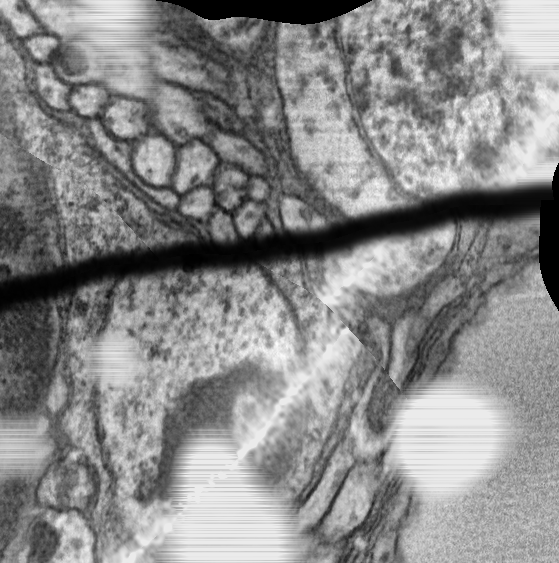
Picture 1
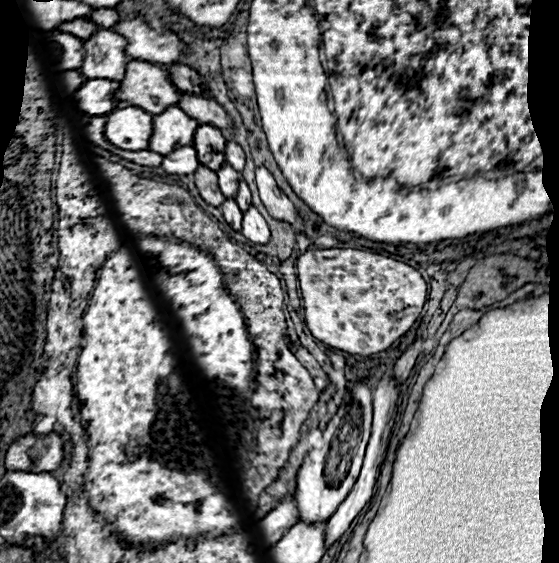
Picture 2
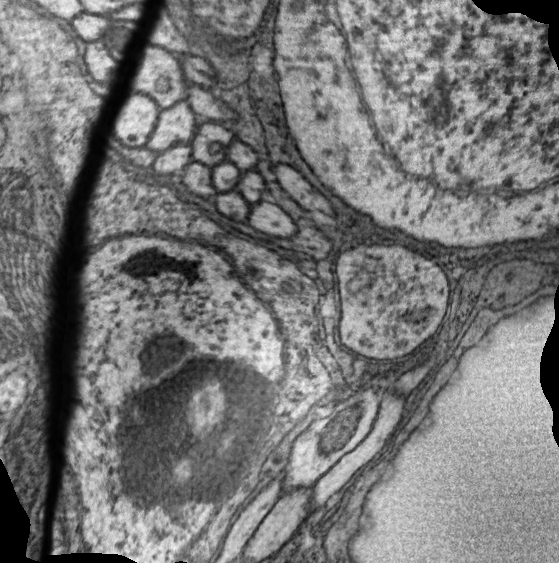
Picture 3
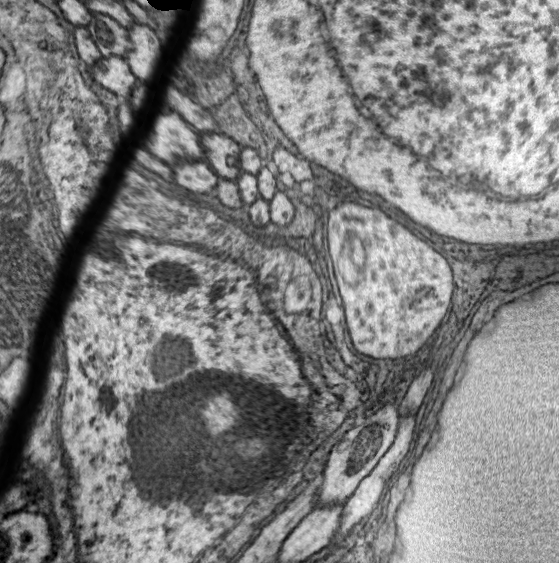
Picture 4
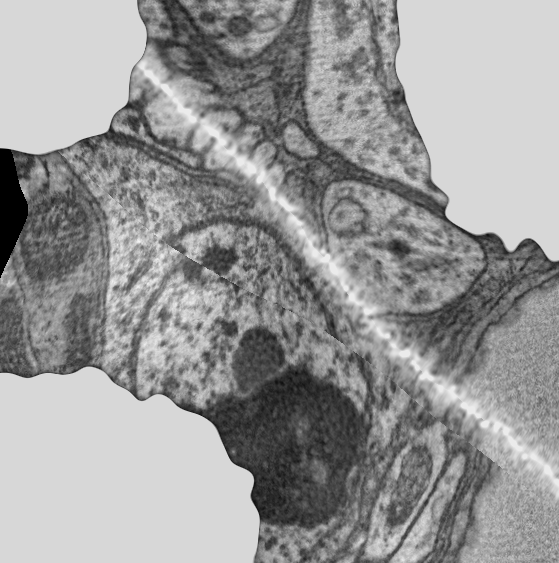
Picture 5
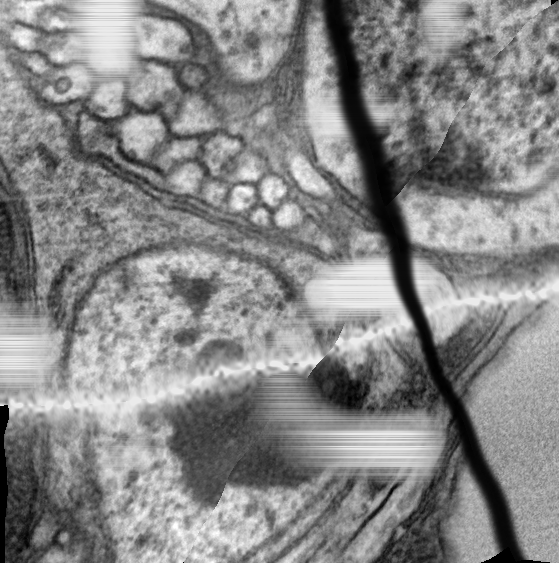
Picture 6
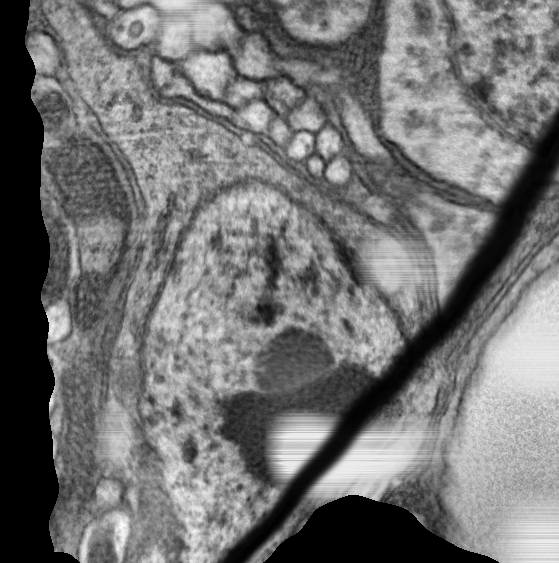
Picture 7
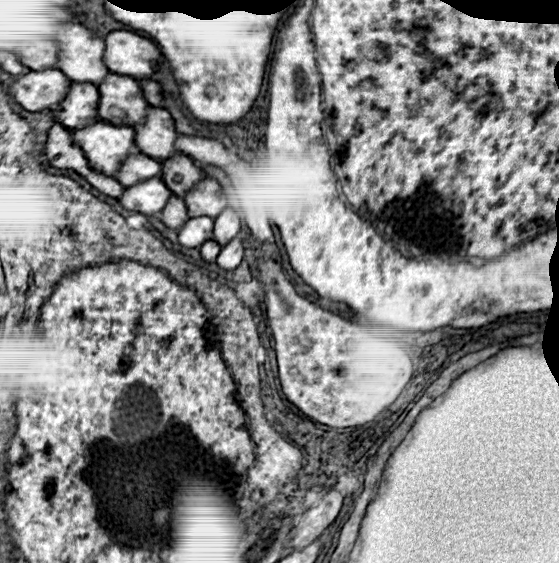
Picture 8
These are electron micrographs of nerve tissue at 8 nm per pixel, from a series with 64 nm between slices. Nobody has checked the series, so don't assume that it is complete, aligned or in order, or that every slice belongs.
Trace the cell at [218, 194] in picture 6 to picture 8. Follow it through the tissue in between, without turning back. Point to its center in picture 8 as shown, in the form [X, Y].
[174, 214]

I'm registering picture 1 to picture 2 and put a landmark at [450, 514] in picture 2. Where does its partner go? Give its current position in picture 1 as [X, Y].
[515, 503]

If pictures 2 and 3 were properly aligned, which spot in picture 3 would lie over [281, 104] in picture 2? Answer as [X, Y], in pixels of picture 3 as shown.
[315, 114]

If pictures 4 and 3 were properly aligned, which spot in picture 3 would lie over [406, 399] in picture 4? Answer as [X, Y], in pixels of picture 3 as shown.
[386, 397]

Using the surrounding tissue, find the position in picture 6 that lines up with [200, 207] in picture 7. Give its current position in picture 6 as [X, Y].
[101, 270]

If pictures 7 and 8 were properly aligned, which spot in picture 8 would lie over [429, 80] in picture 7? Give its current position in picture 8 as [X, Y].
[303, 150]

